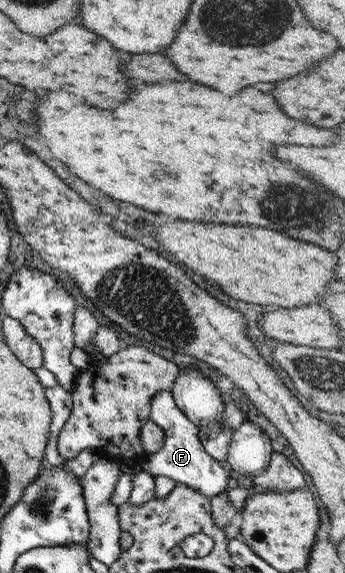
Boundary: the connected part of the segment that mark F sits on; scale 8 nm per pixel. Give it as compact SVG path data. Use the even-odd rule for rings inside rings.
M160 390L150 398L149 420L163 431L164 441L158 452L145 455L140 459L139 464L142 470L155 477L169 477L176 484L191 487L206 497L228 490L226 472L215 459L204 453L197 427L176 407L171 392Z

